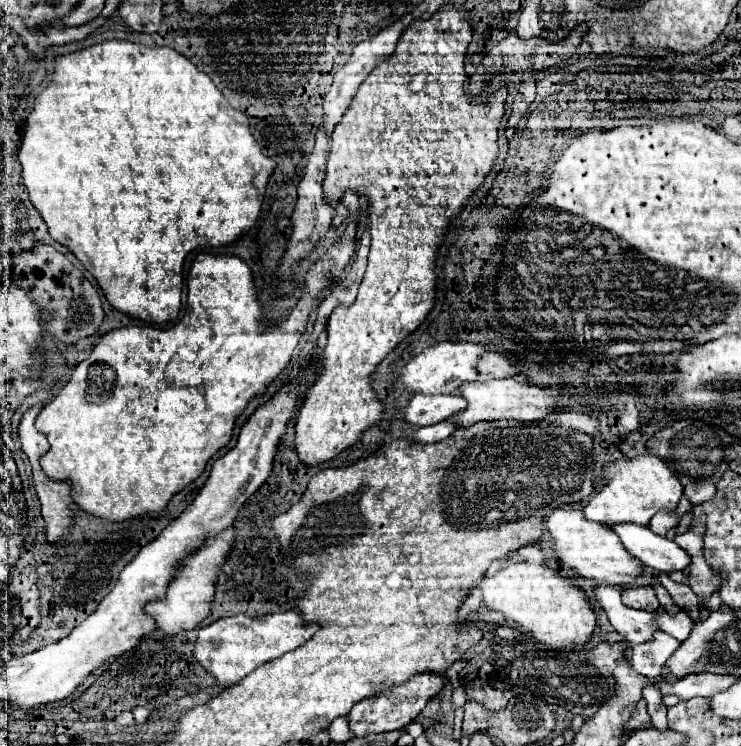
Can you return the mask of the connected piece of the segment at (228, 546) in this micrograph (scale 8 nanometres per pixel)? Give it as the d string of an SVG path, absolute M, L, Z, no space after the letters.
M234 527L220 531L220 535L214 535L214 539L206 539L206 547L198 547L198 551L194 551L194 555L186 559L186 567L182 567L182 571L174 575L174 583L170 583L166 599L162 599L162 603L150 603L150 615L158 619L158 627L156 627L158 637L172 639L174 635L182 631L196 629L208 617L212 601L214 601L216 581L220 577L220 567L230 555L234 541L236 541Z

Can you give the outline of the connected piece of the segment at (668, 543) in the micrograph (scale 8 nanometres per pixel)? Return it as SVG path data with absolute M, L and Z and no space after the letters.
M624 523L610 527L624 543L626 551L636 555L644 565L662 573L684 571L690 565L690 555L672 539L654 535L648 527Z

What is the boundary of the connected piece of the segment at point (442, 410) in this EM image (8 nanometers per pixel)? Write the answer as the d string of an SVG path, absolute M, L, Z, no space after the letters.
M414 395L406 407L406 421L412 425L434 425L450 415L466 409L466 399L460 395Z

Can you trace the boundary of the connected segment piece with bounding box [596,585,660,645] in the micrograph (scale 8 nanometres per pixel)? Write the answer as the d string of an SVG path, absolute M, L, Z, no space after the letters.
M612 585L596 587L596 599L606 611L612 627L624 637L628 645L646 643L646 639L654 639L654 631L660 629L656 625L654 613L626 607L620 599L620 591Z

